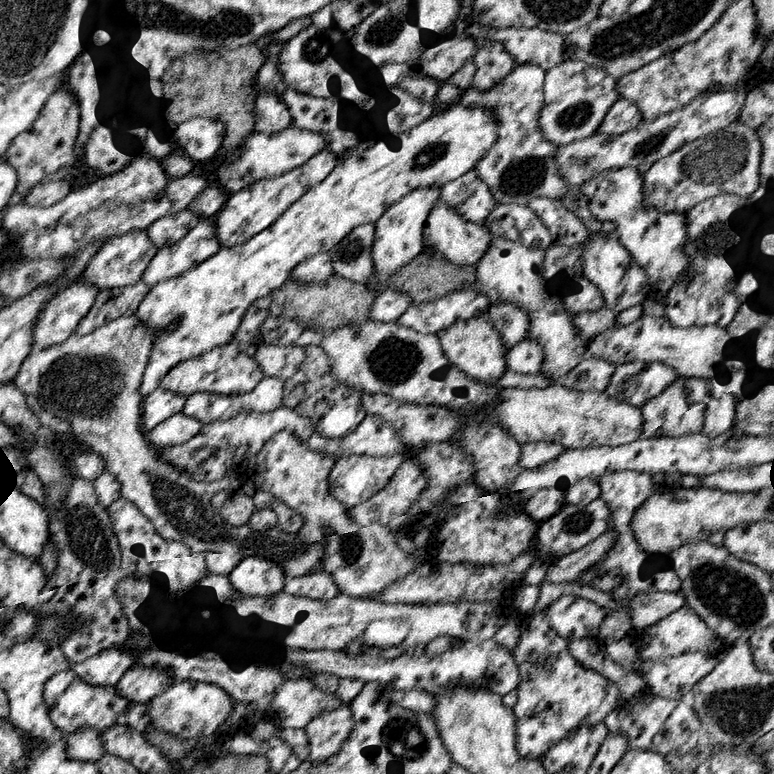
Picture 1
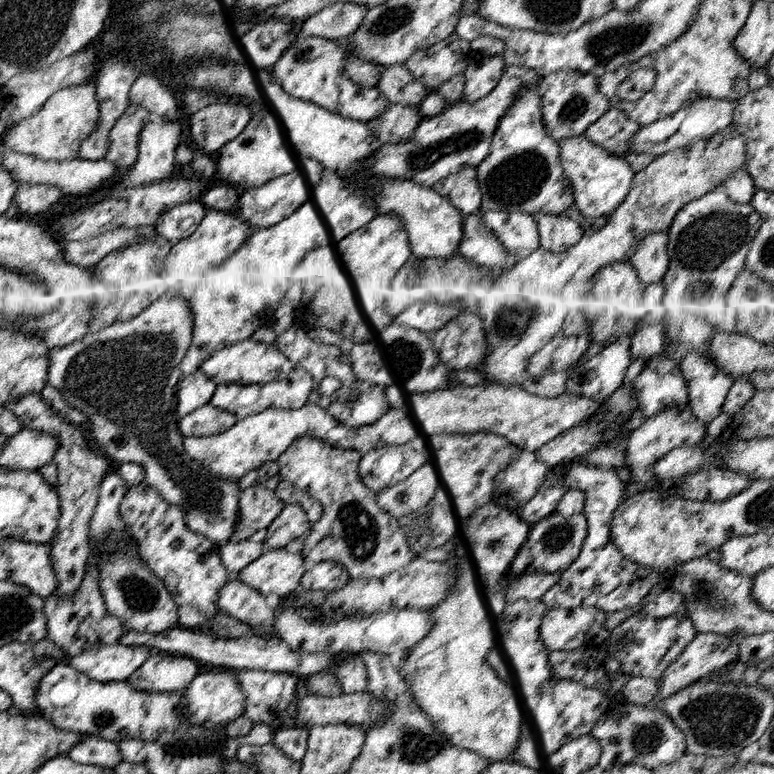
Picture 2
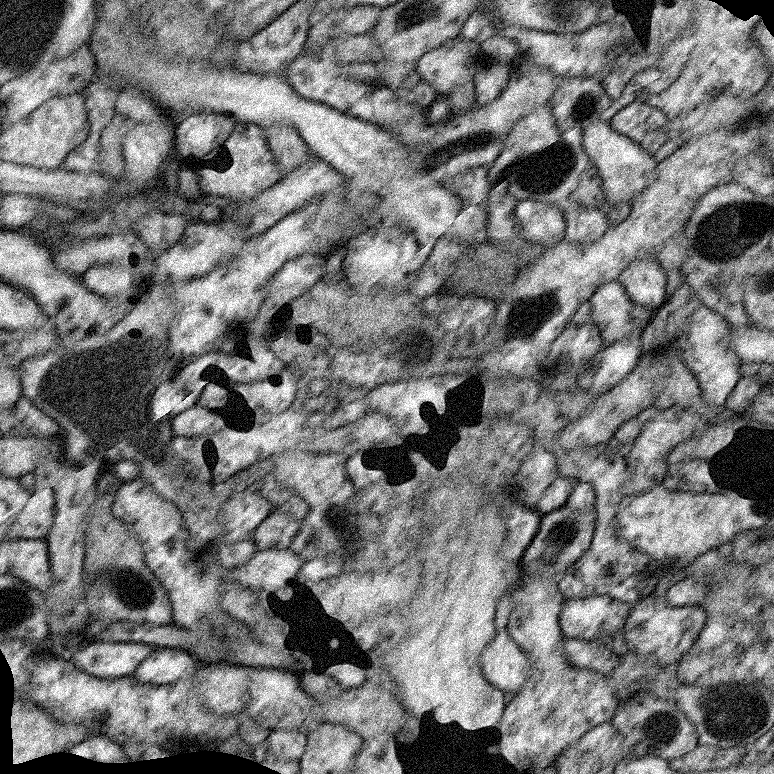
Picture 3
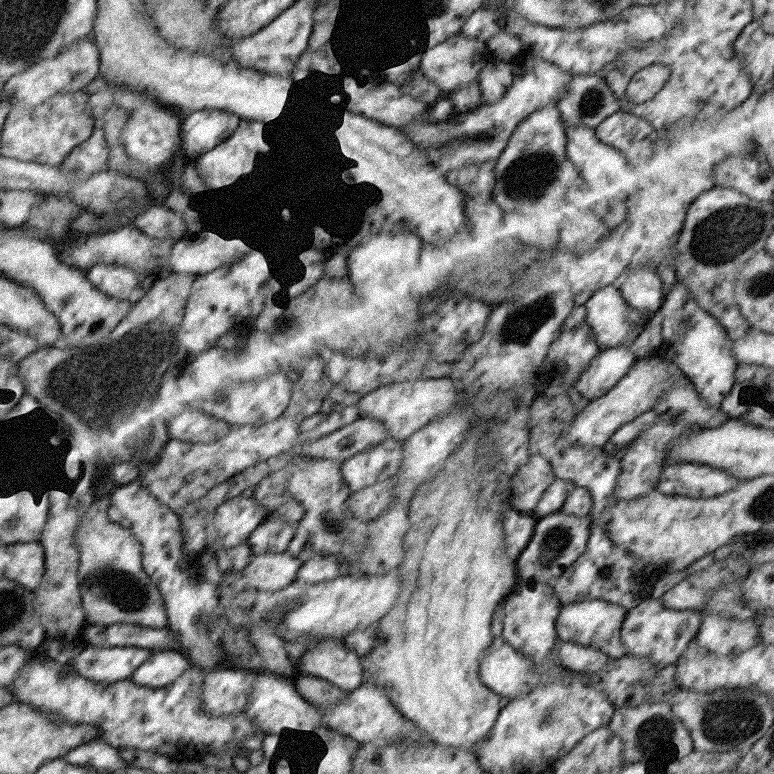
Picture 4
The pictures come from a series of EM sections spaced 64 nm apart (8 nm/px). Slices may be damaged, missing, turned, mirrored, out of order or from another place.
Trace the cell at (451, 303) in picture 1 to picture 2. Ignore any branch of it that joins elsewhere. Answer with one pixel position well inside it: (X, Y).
(424, 318)

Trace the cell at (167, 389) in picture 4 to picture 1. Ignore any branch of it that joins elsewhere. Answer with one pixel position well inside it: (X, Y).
(159, 405)

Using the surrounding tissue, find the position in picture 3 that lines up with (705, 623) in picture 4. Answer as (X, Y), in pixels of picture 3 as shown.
(710, 620)

